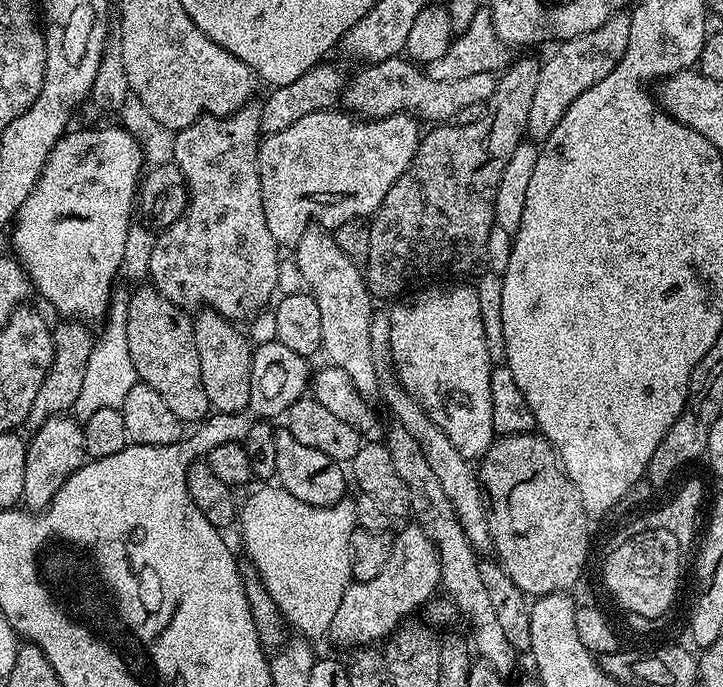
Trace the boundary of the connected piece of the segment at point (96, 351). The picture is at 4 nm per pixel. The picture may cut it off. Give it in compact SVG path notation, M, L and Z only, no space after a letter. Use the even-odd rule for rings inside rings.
M117 291L113 295L103 321L104 333L92 345L90 362L86 362L86 374L82 381L82 390L78 394L74 407L75 419L84 421L91 418L98 410L119 408L121 402L130 394L130 390L137 384L134 362L130 362L130 346L126 346L126 310L128 309L127 291Z

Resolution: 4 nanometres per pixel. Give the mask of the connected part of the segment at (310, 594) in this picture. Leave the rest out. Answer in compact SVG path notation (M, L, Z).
M275 490L276 492L256 492L248 501L242 504L242 524L244 520L244 553L252 561L252 565L260 571L262 582L270 592L270 598L278 606L278 610L284 613L284 619L289 625L300 628L299 635L304 638L312 636L324 636L326 629L332 621L332 613L338 610L340 605L341 591L350 583L350 534L355 532L358 525L356 522L355 507L333 506L330 508L309 508L306 502L294 500L289 492Z

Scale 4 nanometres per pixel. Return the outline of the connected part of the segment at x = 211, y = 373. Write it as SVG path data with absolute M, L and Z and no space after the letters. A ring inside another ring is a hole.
M200 310L192 321L194 346L198 346L198 362L202 365L202 386L206 386L206 398L217 413L243 412L250 402L250 366L253 345L239 332L237 325L222 314Z

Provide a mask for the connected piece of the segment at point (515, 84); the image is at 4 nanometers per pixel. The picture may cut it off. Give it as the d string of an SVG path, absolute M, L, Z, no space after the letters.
M532 56L513 59L499 73L496 89L486 101L488 109L478 122L462 124L444 122L423 133L420 145L410 166L390 186L380 208L371 217L370 254L366 265L368 291L377 301L392 302L401 295L400 283L411 276L448 276L444 278L476 278L488 268L486 242L490 242L490 230L496 223L494 202L498 194L498 182L502 182L502 170L514 150L525 139L530 122L530 105L538 87L541 61Z

